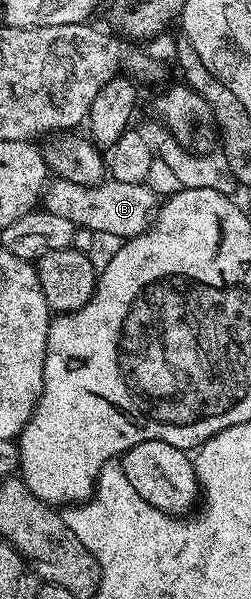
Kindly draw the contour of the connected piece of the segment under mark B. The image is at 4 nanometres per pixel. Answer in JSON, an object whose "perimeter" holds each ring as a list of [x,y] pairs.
{"perimeter":[[[54,178],[44,189],[44,208],[52,214],[60,214],[60,218],[68,218],[68,222],[87,232],[116,234],[123,238],[139,236],[150,227],[160,203],[148,185],[146,182],[116,182],[109,178],[103,179],[101,184],[77,184]]]}

